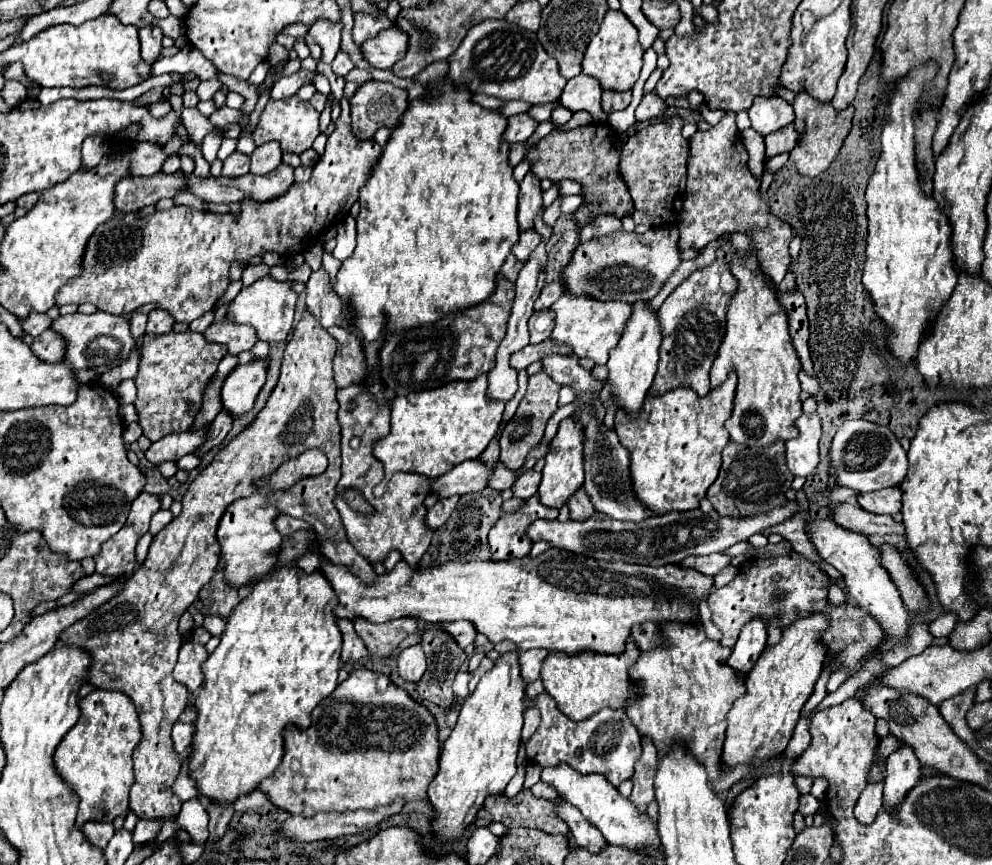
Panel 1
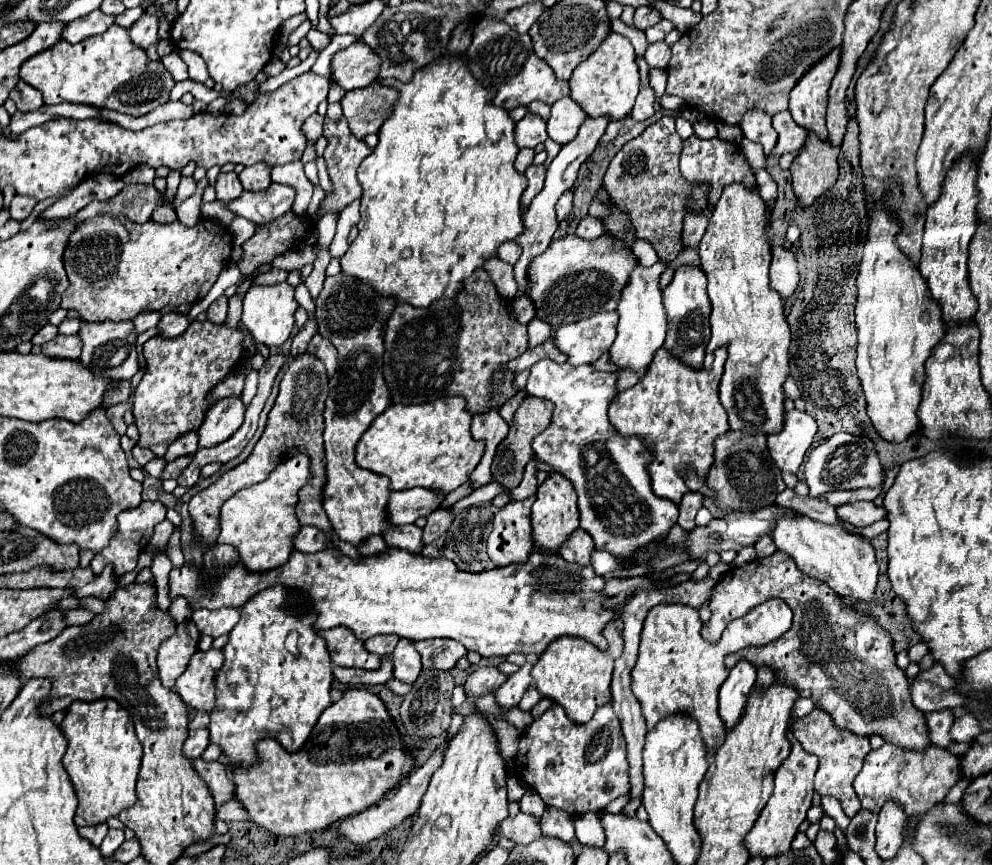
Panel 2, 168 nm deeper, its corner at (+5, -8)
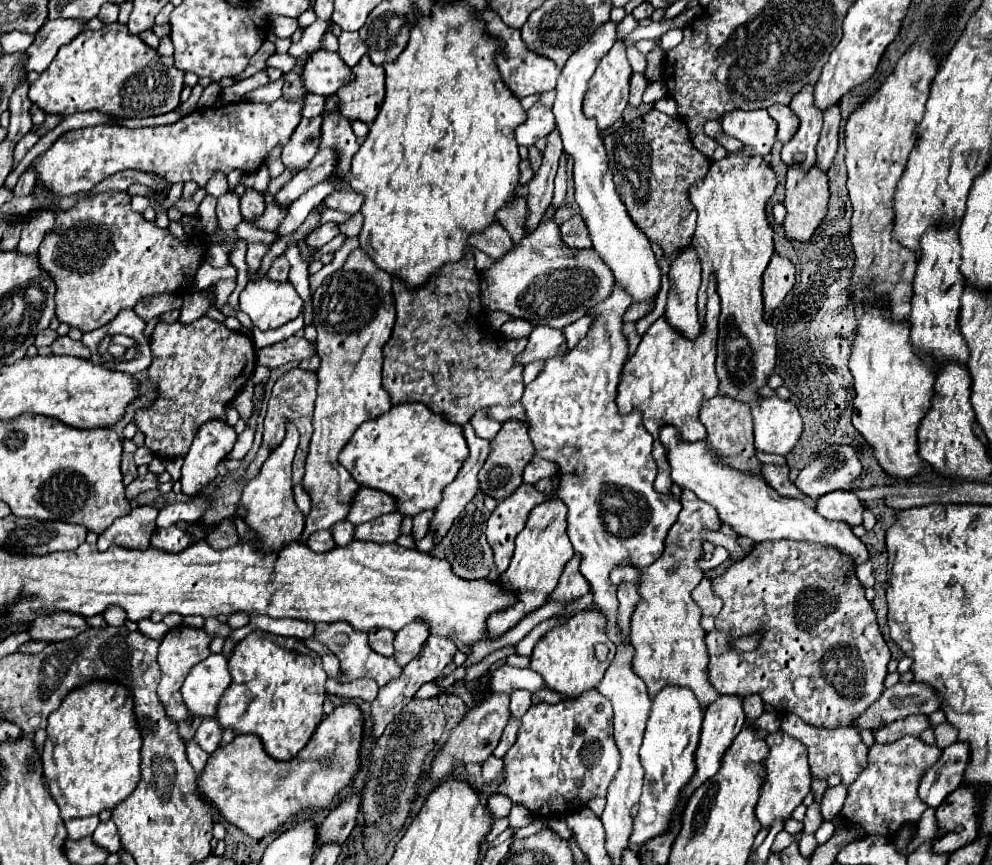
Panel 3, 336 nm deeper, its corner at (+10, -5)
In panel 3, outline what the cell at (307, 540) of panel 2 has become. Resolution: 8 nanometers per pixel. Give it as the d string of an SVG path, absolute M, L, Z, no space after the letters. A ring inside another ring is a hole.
M316 531L314 535L310 535L306 545L316 553L326 553L336 547L336 541L332 537L332 531Z

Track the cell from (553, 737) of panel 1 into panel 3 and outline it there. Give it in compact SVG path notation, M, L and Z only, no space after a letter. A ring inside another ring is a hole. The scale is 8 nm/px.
M592 689L576 699L566 699L556 705L532 705L520 721L516 743L504 755L504 777L496 783L496 787L482 785L480 795L506 795L512 801L512 805L522 805L536 817L556 815L560 811L568 815L572 807L586 805L594 797L606 797L606 789L618 771L618 763L620 751L616 749L612 737L612 703L606 697L602 697L596 689Z

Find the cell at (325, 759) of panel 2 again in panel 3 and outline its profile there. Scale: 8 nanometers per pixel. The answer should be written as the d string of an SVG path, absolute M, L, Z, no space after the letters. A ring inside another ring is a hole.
M354 703L336 707L316 729L310 743L292 759L292 761L274 761L262 747L262 741L256 735L236 735L232 743L218 747L196 779L196 793L212 803L218 813L240 831L252 839L262 839L270 831L276 831L282 823L290 821L304 809L322 809L328 807L334 795L352 783L358 773L360 763L360 741L362 741L362 713Z

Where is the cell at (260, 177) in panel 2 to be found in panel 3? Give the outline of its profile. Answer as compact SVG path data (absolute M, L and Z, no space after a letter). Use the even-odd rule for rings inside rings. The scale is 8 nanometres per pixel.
M246 189L246 195L240 201L240 211L242 211L242 219L244 221L254 221L256 217L260 217L264 213L264 197L262 193L254 191L254 189Z

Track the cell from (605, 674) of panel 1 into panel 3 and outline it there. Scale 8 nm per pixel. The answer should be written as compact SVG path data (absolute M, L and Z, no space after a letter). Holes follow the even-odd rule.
M580 611L576 615L572 615L570 619L566 619L564 623L556 625L554 629L550 629L536 645L532 651L532 661L530 667L540 673L546 681L546 687L552 691L558 691L560 695L574 699L578 695L582 695L588 689L594 689L600 679L604 677L604 671L608 669L610 661L614 659L614 643L608 641L606 637L606 619L602 613L598 611ZM596 643L606 643L610 647L610 655L604 663L600 663L594 655L594 645Z

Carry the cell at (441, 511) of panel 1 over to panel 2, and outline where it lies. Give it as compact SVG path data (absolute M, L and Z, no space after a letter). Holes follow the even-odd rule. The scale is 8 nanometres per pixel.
M407 524L401 528L395 526L393 530L385 532L383 538L391 548L403 548L413 554L419 554L423 550L423 528L415 524Z

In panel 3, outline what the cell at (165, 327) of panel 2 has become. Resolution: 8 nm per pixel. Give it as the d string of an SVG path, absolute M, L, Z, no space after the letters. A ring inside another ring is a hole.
M194 291L194 295L188 295L188 301L184 299L184 305L180 311L180 323L192 323L204 317L212 305L214 305L214 295Z

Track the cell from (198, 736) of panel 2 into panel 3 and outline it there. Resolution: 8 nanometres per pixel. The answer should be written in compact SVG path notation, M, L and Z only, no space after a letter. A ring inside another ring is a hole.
M204 719L200 723L194 739L206 753L214 753L222 741L222 725L216 719Z

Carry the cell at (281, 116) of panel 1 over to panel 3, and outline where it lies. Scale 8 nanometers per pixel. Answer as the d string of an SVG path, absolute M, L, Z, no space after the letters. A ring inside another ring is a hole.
M280 97L278 101L274 101L270 105L264 105L264 103L232 103L232 105L224 105L224 109L194 111L194 113L182 117L174 125L140 127L140 129L128 129L128 127L118 127L118 125L84 127L84 129L64 133L32 165L36 169L38 181L42 181L46 185L46 189L50 189L56 195L74 195L74 193L90 191L102 179L106 179L106 177L110 177L118 171L124 171L124 169L136 169L136 171L142 171L142 173L158 175L162 181L166 181L170 185L194 181L194 183L198 183L198 187L206 187L208 179L216 171L222 171L224 175L228 175L234 169L240 169L246 175L254 173L276 145L286 145L288 143L292 131L296 129L296 125L302 119L302 107L304 107L304 101L288 103Z

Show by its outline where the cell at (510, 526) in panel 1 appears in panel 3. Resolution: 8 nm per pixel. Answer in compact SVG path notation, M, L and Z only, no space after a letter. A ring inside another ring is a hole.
M520 485L512 495L498 503L486 523L486 537L494 551L494 563L502 575L514 555L514 539L524 529L528 513L546 501L546 495L540 493L534 485Z

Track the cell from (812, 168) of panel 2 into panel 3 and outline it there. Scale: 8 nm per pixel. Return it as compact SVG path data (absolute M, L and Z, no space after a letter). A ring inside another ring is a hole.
M792 165L788 169L786 177L786 217L784 217L784 233L788 241L800 241L800 243L810 243L816 229L820 227L822 219L828 213L828 177L824 171L818 167L812 167L810 171L804 171L800 165Z

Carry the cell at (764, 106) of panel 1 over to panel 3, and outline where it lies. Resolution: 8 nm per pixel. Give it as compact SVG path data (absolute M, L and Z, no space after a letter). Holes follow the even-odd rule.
M766 109L758 111L730 111L722 117L722 129L726 135L742 141L754 155L766 157L776 141L776 121Z

